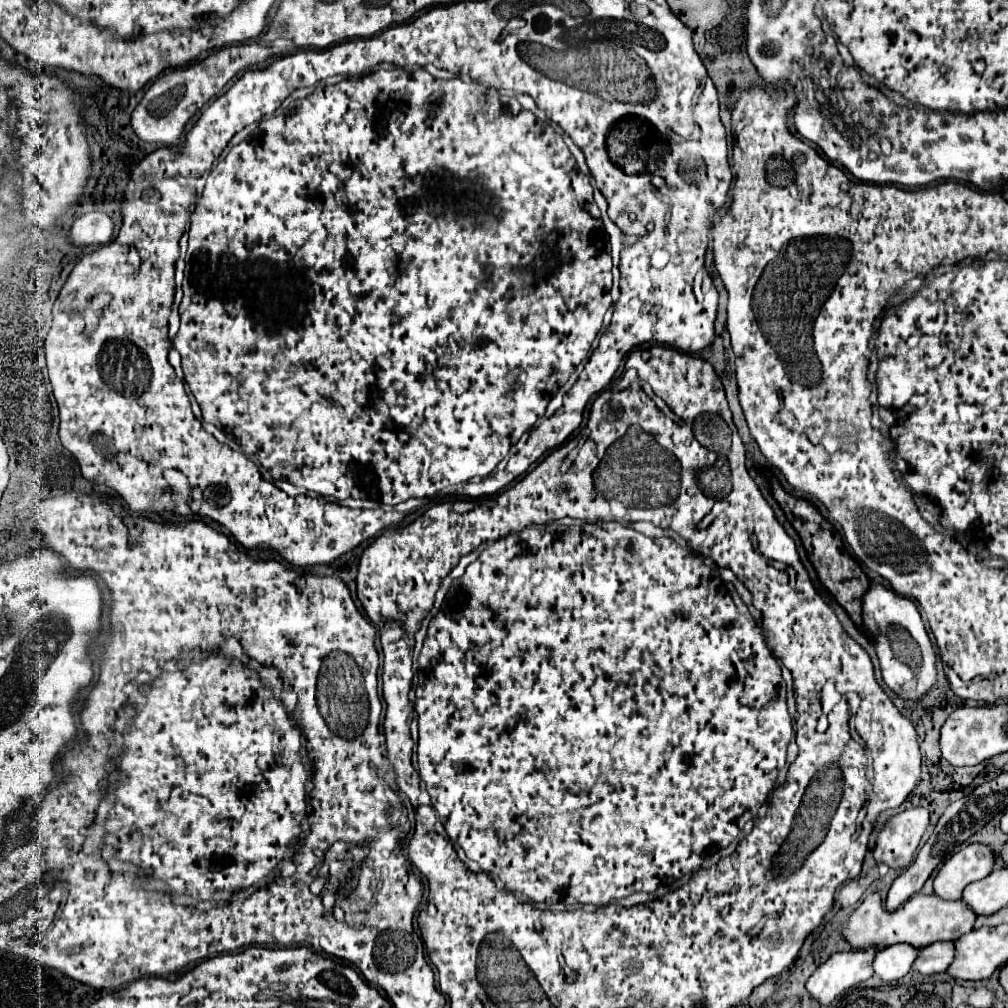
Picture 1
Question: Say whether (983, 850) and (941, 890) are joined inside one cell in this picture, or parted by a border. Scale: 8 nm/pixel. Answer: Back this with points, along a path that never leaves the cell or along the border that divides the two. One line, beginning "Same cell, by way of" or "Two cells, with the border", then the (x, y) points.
Same cell, by way of (971, 851), (962, 867)

